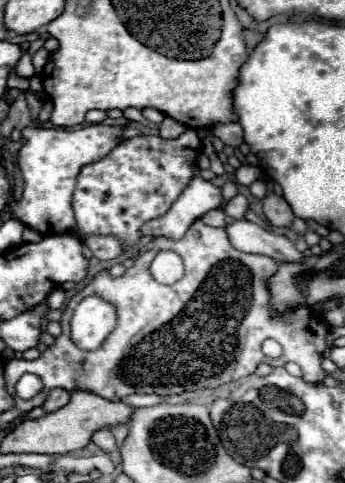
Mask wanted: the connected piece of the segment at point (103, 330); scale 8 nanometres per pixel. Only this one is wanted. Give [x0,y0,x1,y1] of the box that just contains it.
[70,297,115,350]

